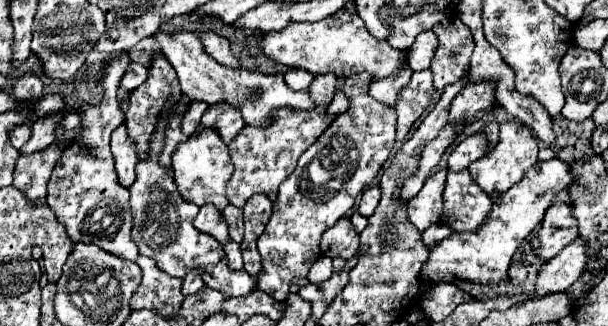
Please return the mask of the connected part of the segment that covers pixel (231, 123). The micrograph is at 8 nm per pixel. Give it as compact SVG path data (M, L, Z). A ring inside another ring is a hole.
M216 103L216 105L208 105L208 111L204 111L200 129L214 127L214 129L218 129L224 143L230 143L244 125L246 123L240 115L240 107L228 105L228 103Z

